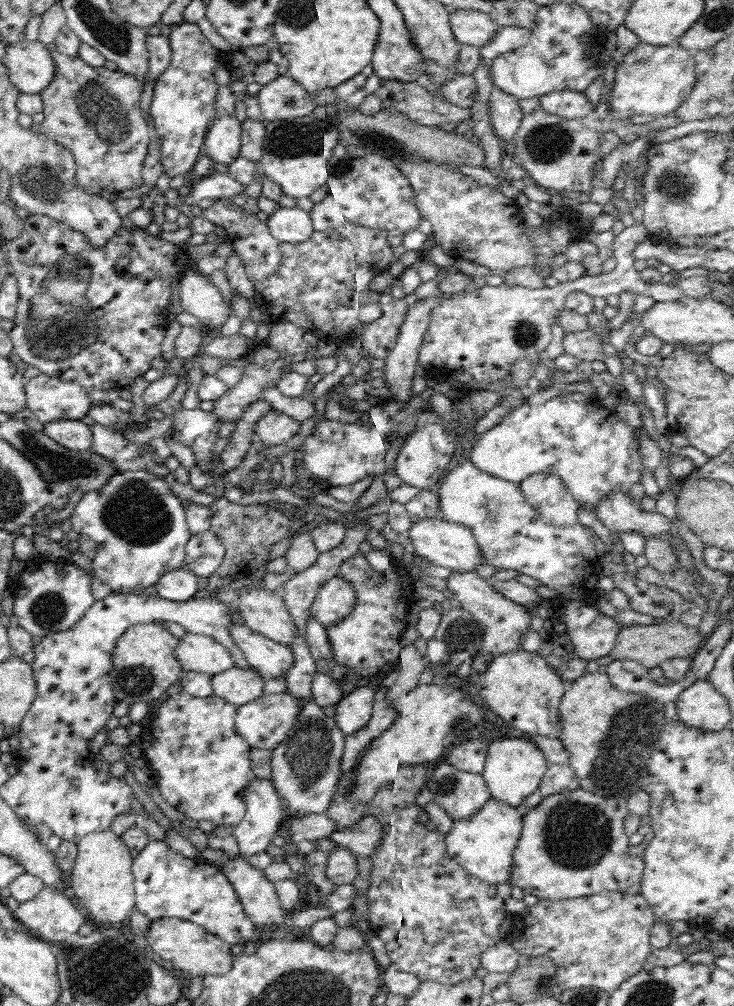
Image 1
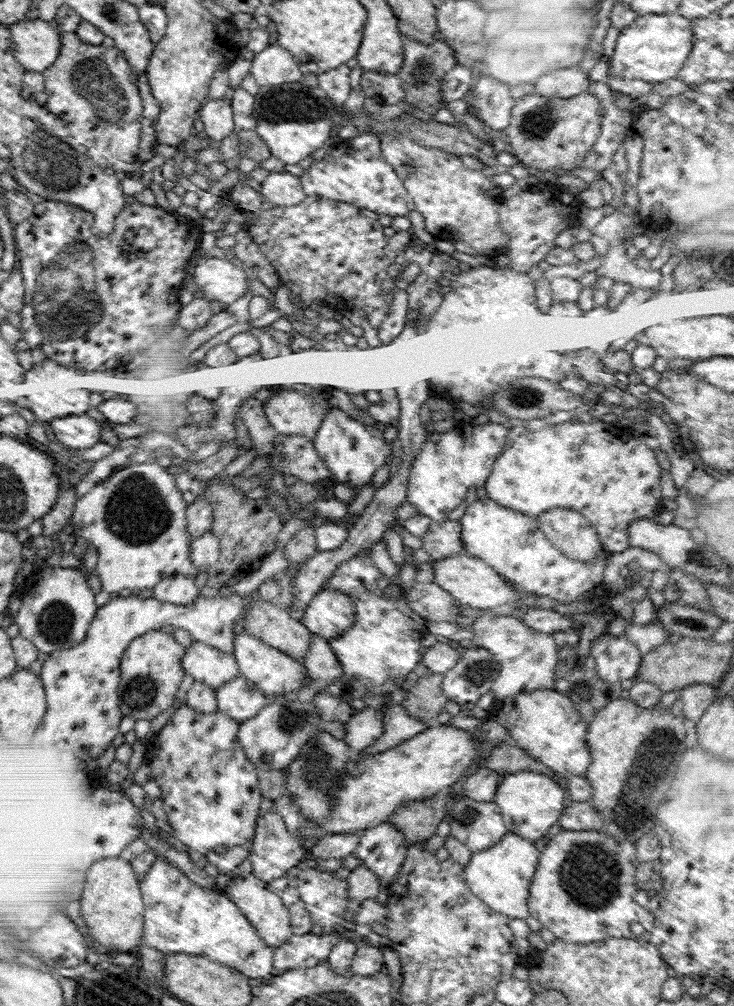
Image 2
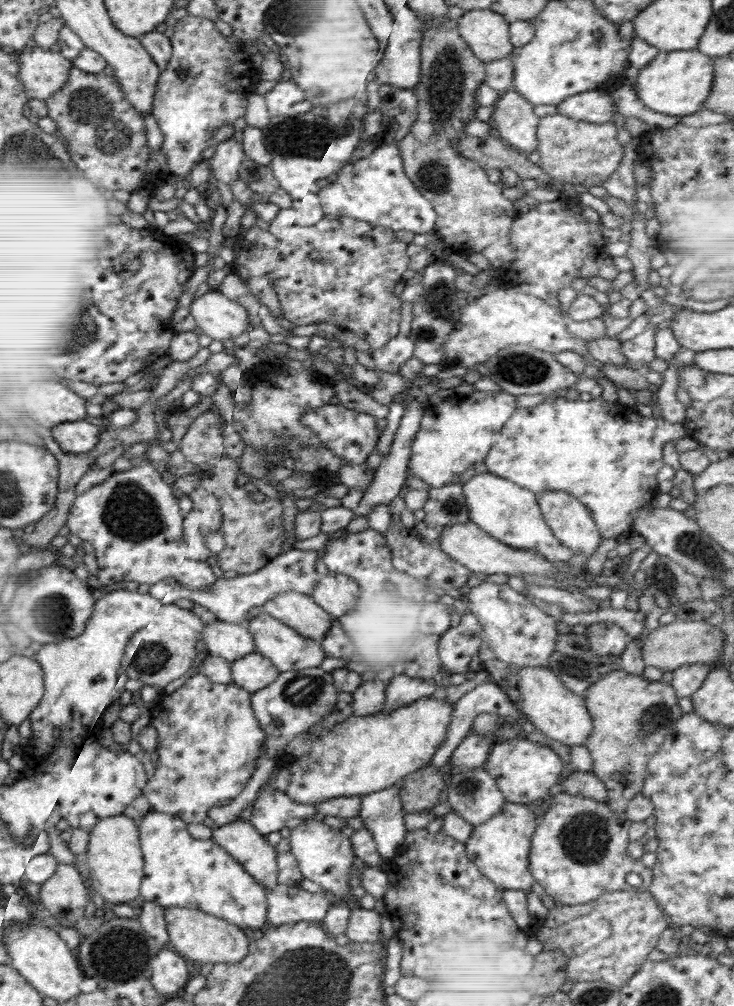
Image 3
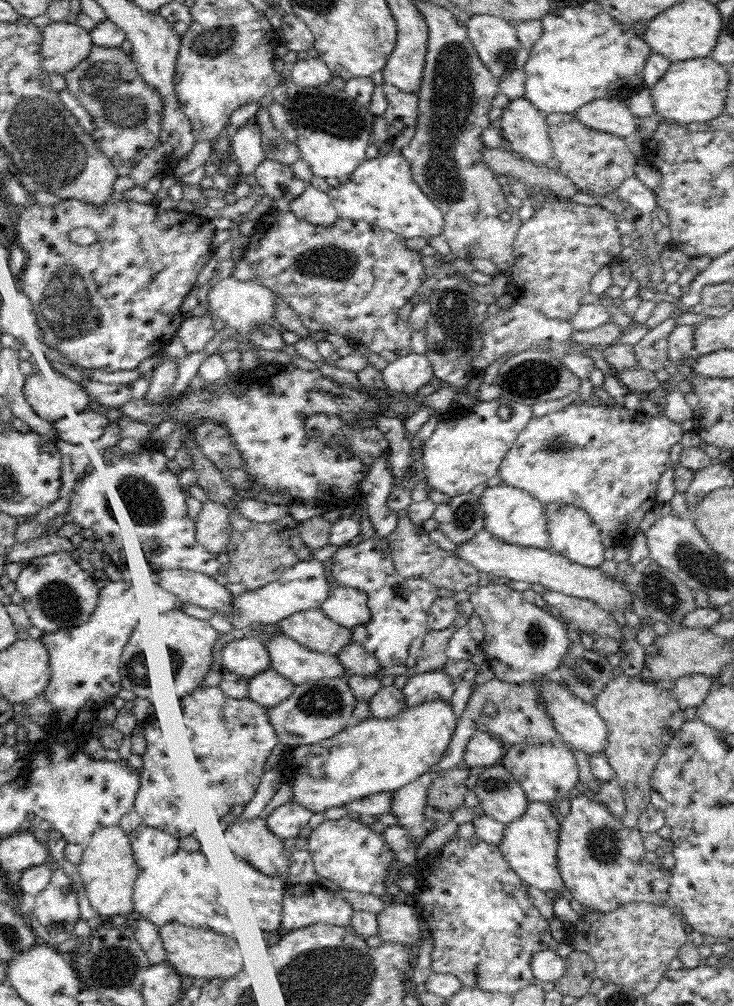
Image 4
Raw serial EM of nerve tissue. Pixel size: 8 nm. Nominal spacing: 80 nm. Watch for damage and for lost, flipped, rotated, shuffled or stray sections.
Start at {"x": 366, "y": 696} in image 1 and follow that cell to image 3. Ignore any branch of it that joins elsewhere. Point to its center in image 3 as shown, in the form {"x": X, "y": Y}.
{"x": 369, "y": 698}

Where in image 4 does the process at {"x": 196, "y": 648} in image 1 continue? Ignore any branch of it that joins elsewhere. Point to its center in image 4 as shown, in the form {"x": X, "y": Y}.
{"x": 246, "y": 657}

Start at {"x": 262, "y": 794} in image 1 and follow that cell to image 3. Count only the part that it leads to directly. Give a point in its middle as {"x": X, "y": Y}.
{"x": 272, "y": 811}

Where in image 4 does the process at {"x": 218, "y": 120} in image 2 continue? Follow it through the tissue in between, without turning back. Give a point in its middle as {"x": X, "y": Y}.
{"x": 246, "y": 146}

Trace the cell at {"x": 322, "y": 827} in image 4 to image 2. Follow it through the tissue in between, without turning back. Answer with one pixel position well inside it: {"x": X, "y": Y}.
{"x": 326, "y": 898}

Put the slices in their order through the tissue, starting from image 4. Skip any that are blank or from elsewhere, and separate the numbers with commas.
4, 3, 2, 1

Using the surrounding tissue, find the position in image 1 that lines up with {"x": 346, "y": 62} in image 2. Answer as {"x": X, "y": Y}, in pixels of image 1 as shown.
{"x": 361, "y": 74}

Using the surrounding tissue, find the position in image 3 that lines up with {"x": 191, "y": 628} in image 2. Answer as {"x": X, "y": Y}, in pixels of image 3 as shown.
{"x": 200, "y": 604}

